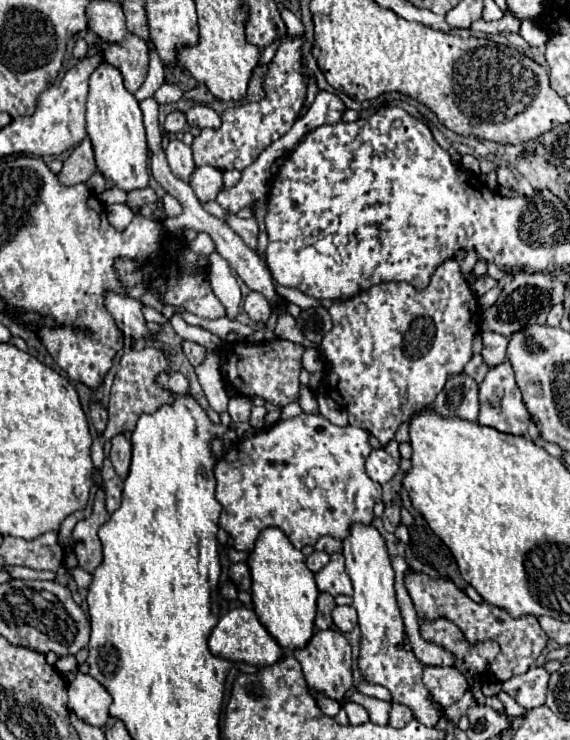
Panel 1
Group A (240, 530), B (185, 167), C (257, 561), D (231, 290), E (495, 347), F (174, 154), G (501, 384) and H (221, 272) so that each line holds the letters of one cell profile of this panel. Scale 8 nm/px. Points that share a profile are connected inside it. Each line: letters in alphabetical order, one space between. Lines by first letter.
A
B F
C
D H
E
G

